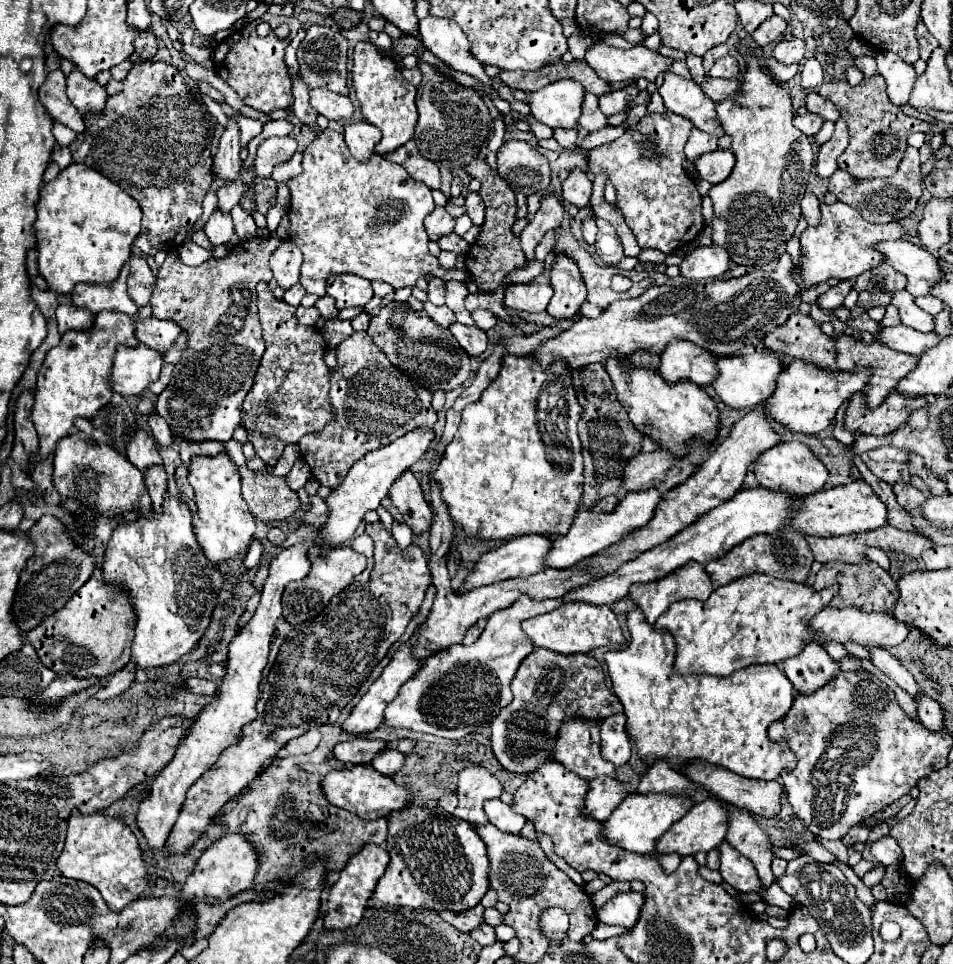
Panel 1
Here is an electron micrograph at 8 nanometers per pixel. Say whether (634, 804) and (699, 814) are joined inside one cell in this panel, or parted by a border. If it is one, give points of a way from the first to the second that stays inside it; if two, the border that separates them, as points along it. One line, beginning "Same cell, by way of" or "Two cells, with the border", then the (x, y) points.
Two cells, with the border (655, 855), (656, 841), (663, 837), (664, 833), (667, 833), (676, 821), (682, 819), (693, 805)

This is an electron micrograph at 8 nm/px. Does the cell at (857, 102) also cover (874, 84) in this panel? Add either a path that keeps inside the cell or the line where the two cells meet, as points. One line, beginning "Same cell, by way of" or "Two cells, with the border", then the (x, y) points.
Same cell, by way of (863, 92)

